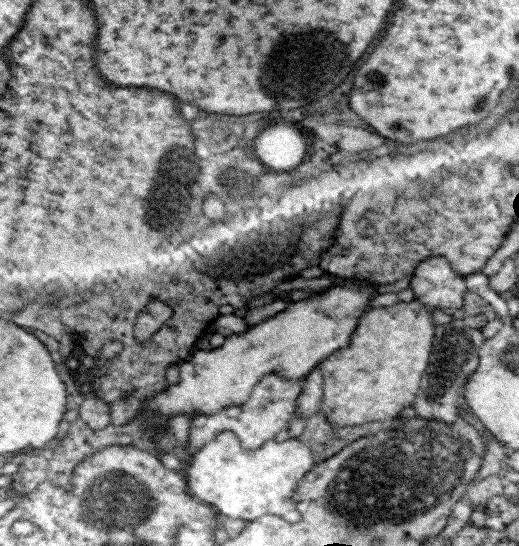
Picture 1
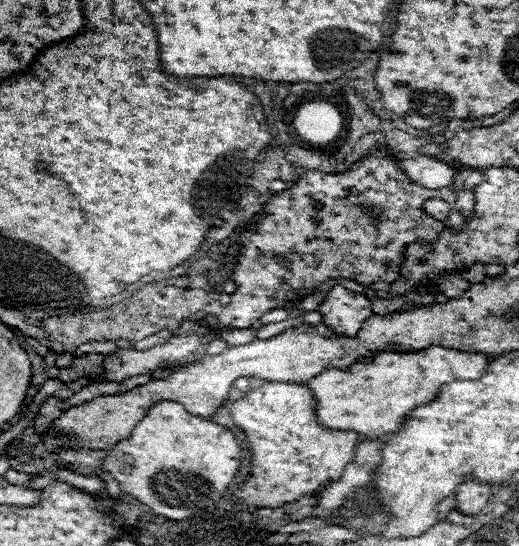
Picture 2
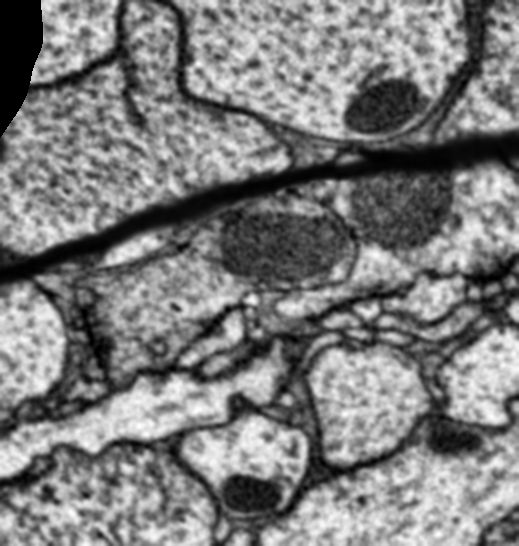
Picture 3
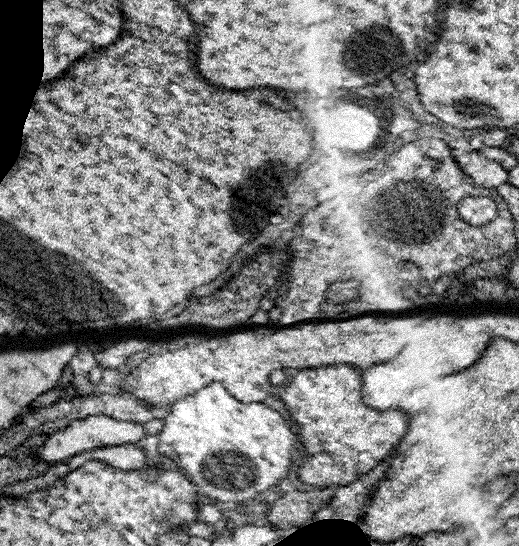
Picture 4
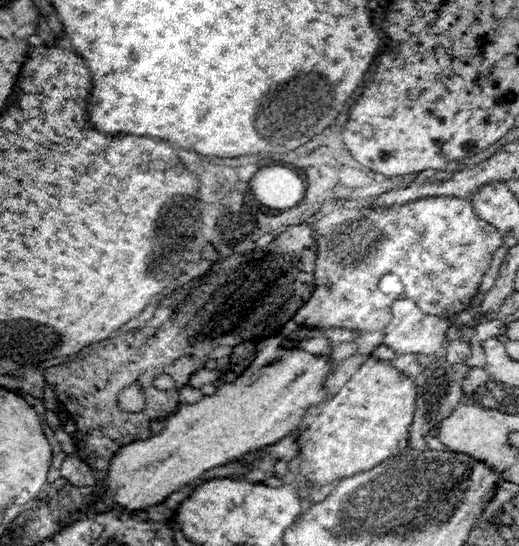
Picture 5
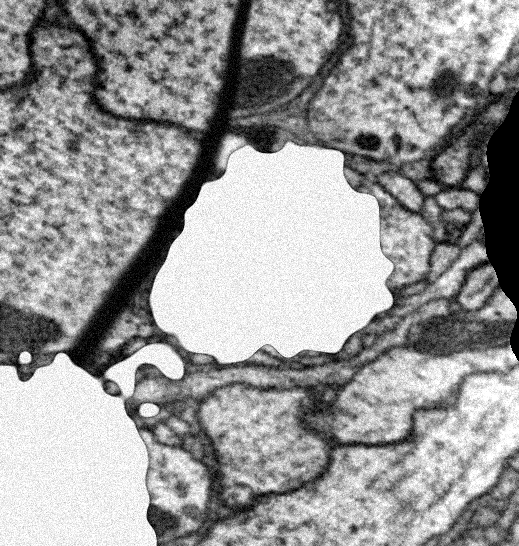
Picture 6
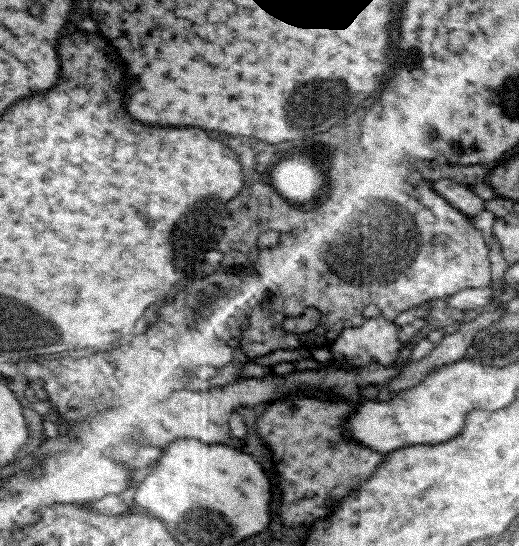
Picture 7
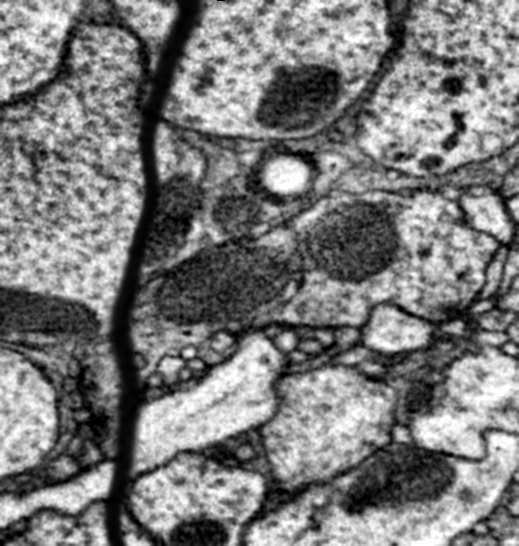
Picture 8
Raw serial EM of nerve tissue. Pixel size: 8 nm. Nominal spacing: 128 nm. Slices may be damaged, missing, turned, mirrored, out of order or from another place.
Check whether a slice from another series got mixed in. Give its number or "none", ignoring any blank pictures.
none

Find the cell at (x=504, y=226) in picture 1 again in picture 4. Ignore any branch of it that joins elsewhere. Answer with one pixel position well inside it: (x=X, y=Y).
(x=389, y=226)

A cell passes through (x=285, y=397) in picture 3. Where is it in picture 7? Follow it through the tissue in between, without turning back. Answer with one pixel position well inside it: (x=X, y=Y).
(x=239, y=430)

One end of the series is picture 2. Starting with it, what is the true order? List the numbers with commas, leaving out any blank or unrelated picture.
2, 4, 7, 6, 3, 8, 5, 1

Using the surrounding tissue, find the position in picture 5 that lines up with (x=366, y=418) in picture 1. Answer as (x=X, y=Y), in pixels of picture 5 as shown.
(x=357, y=463)

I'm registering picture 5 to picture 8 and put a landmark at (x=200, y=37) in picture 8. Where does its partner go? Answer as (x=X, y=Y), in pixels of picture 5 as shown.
(x=206, y=53)

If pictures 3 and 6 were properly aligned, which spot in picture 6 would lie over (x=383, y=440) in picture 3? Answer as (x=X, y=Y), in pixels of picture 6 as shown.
(x=298, y=467)

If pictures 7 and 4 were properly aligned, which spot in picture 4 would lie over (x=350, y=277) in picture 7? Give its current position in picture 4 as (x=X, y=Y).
(x=384, y=243)

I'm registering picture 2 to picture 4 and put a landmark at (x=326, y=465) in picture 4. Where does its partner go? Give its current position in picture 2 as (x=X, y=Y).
(x=291, y=479)

